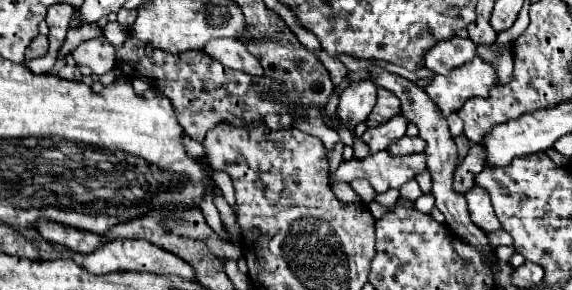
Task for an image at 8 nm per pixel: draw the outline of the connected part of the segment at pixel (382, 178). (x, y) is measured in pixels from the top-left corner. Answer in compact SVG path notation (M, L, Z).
M383 150L365 156L363 160L353 158L349 162L341 162L341 166L331 174L329 184L351 184L357 178L365 178L375 192L387 192L389 188L401 188L405 182L413 180L415 174L423 172L425 168L425 154L391 156Z

